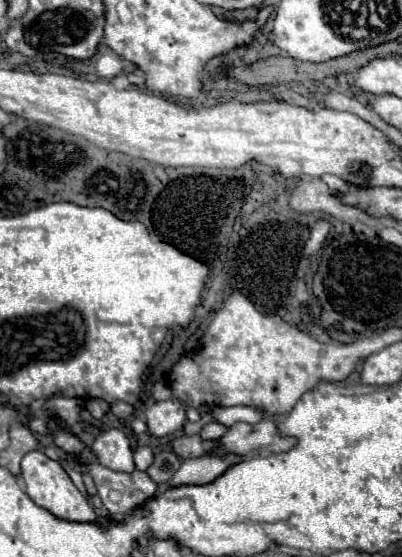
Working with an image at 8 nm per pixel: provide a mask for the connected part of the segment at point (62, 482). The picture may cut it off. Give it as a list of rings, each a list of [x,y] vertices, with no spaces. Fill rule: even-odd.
[[[31,451],[23,457],[21,461],[21,477],[25,481],[25,489],[27,495],[43,509],[47,509],[49,513],[53,513],[59,519],[65,521],[75,521],[75,523],[99,523],[99,517],[95,515],[93,507],[89,505],[87,497],[73,485],[73,481],[69,479],[69,475],[63,471],[63,467],[49,459],[45,453],[41,451]]]

